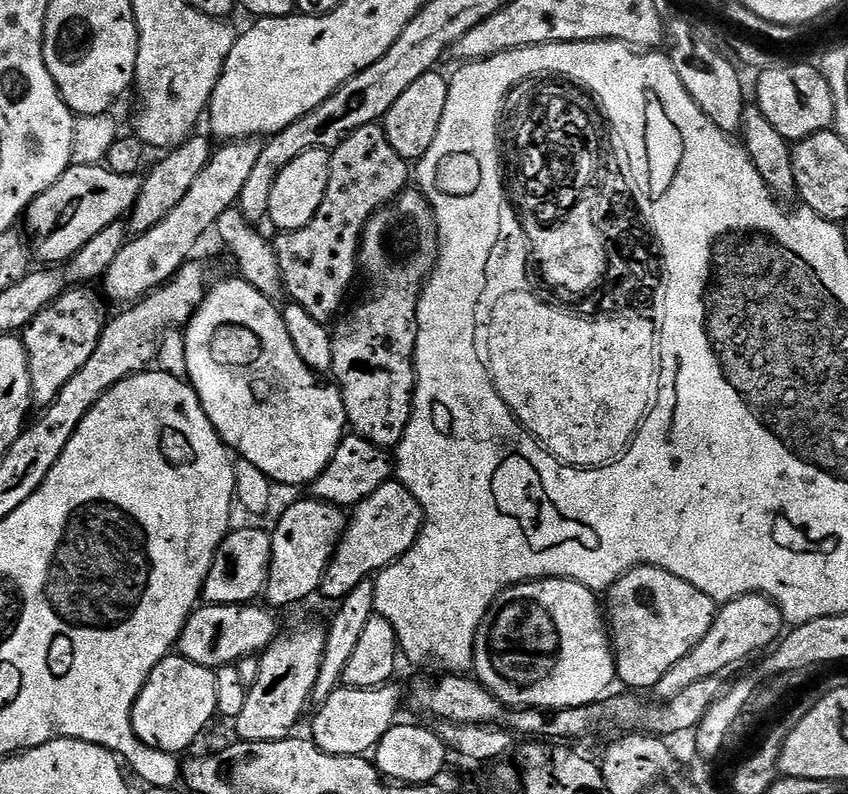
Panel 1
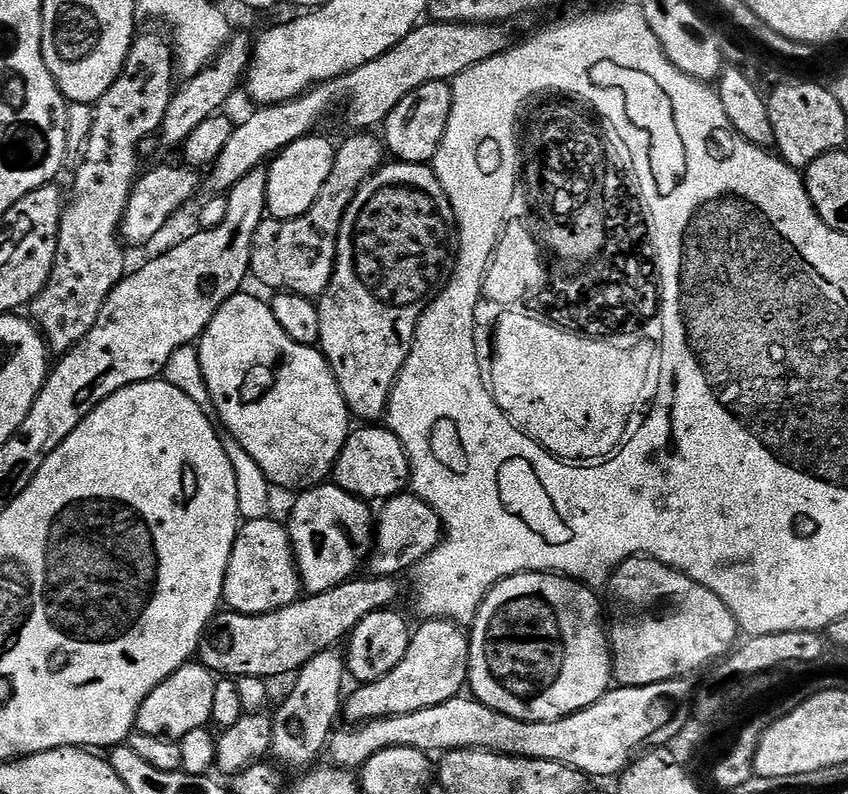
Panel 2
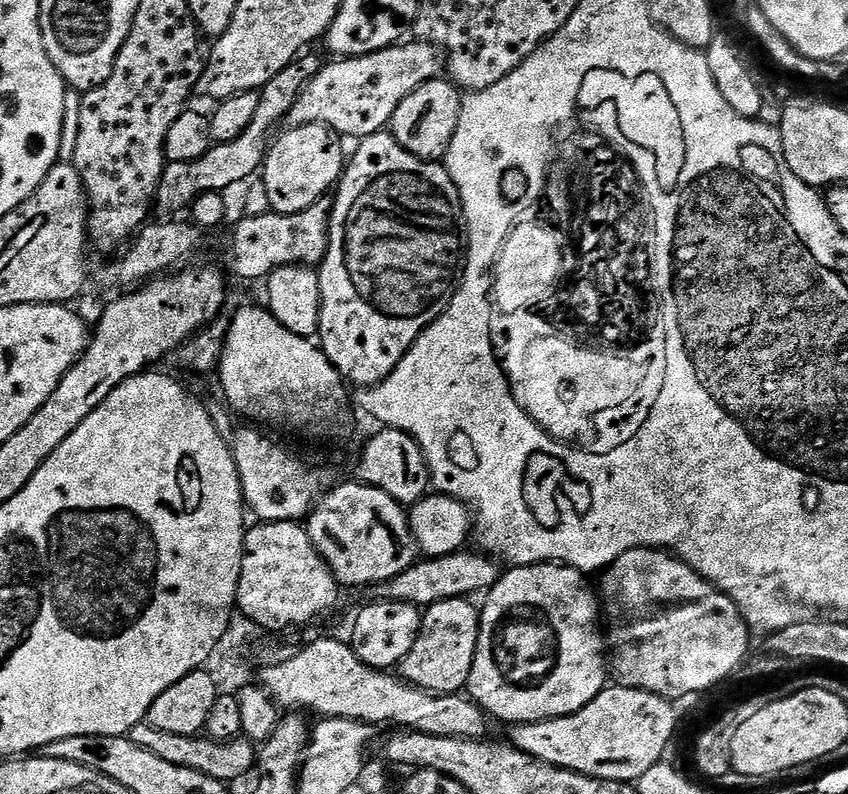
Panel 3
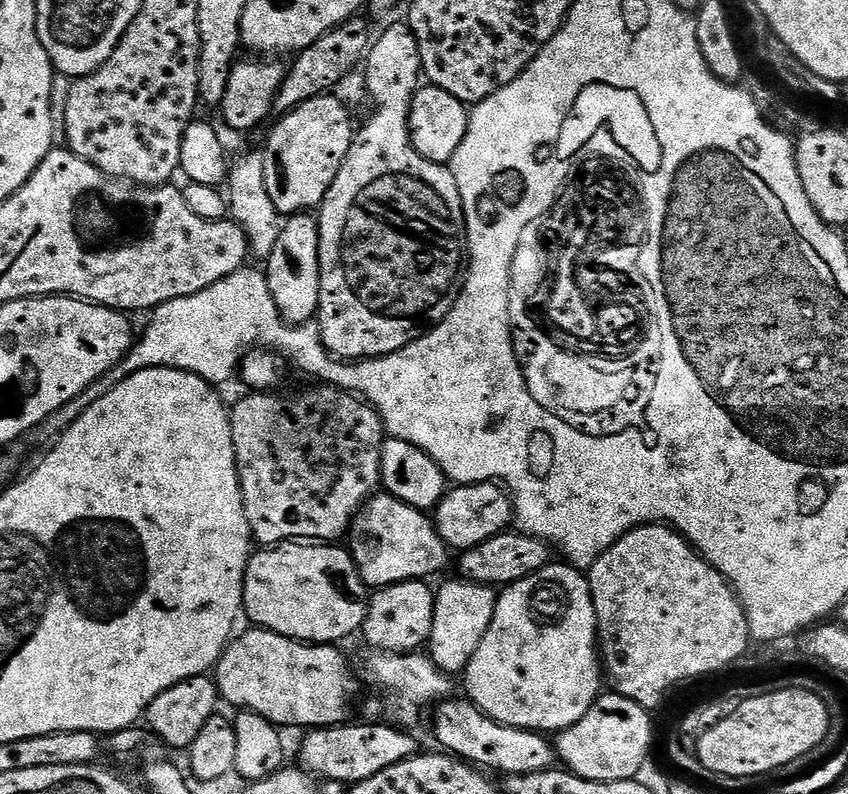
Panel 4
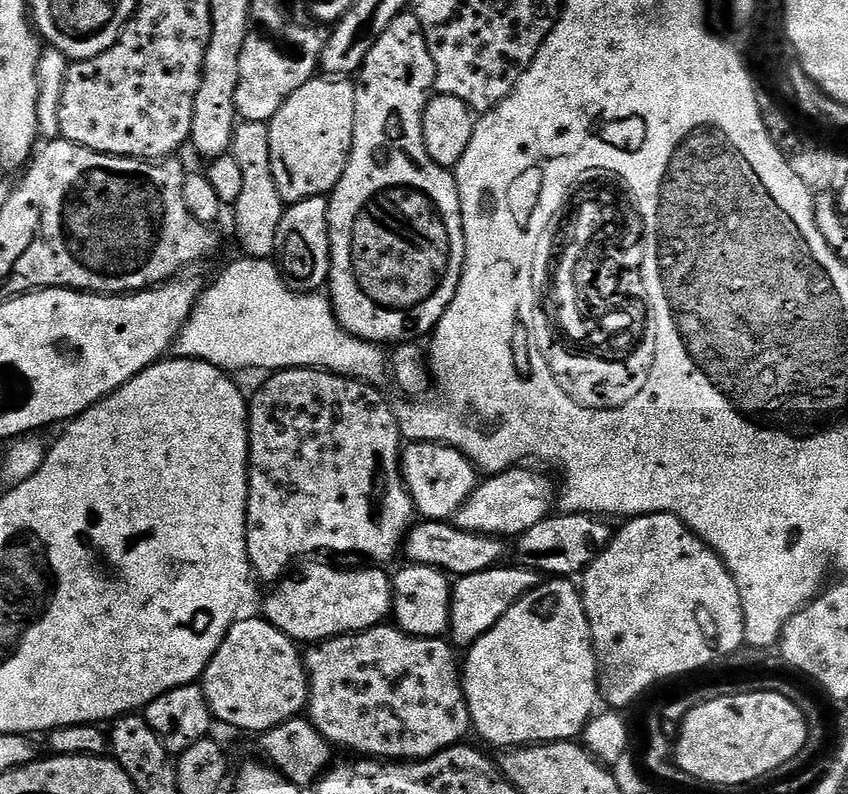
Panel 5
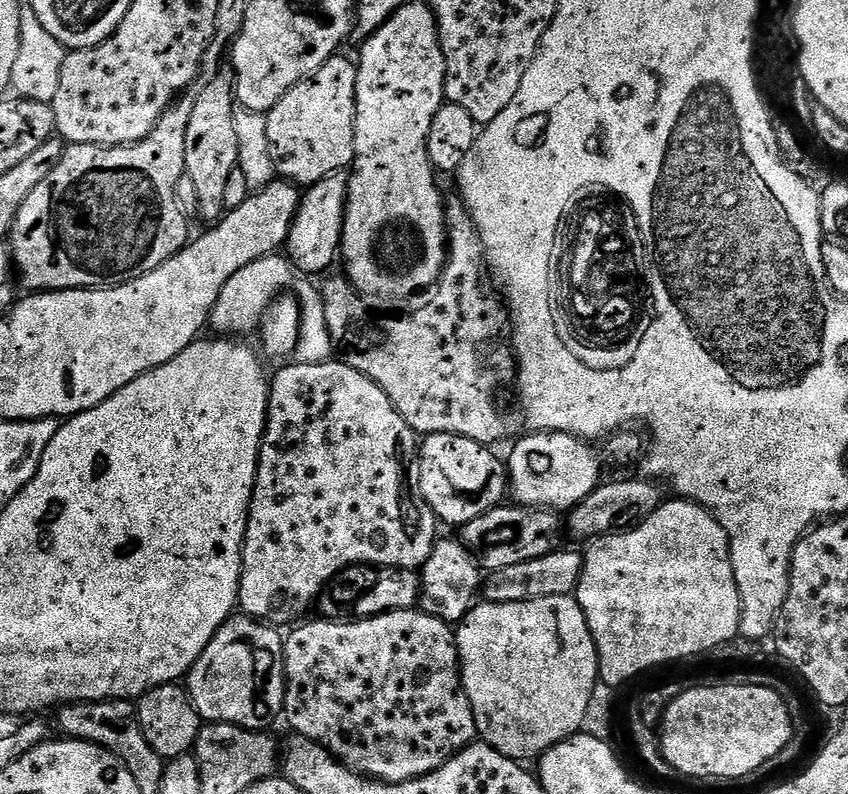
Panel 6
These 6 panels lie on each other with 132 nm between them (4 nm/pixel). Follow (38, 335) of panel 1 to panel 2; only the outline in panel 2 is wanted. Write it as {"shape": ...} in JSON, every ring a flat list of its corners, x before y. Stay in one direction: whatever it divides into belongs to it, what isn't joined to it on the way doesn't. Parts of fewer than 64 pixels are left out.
{"shape":[[141,31,136,39,132,41,132,49,126,58,126,62,122,66,122,74,118,74,118,78,114,82,114,86,110,86,110,90,106,90,106,94,102,94,102,98,96,101,92,108,93,126,90,130,88,143,84,145,82,151,82,159,79,161,74,177,76,181,72,184,72,200,67,201,64,209,64,216,60,220,60,233,58,234,58,250,50,278,46,282,46,286,36,295,30,305,30,319,33,324,40,330,40,335,44,337,49,349,53,353,63,354,69,352,71,348,75,348,78,342,82,342,82,338,86,338,86,334,90,334,90,330,94,330,94,322,98,322,98,314,102,314,102,306,106,302,108,295,114,290,114,286,126,275,126,267,124,268,124,252,126,253,125,245,120,239,120,223,126,214,126,204,132,193,132,188,135,186,138,177,141,175,142,157,140,154,140,144,147,136,159,133,160,123,166,118,166,110,172,101,172,94,178,87,178,76,174,71,174,48,170,43,169,37,164,36,160,32,144,32]]}

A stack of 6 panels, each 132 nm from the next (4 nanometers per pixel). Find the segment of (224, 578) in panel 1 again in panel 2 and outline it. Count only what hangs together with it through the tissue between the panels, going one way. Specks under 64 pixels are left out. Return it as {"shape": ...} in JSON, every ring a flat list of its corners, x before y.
{"shape":[[276,518,241,523,226,570,223,603,231,611,257,616,274,610,282,610,296,600,301,599,301,596,300,572,296,569,296,556,292,552,292,543,288,537,287,527,281,521,279,524]]}

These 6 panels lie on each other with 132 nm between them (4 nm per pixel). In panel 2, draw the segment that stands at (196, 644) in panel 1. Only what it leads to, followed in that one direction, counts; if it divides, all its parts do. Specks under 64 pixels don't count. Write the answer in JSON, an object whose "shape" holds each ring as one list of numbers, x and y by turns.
{"shape":[[365,575,365,580,353,578,317,596,305,595,282,610,266,614,242,614,221,611,213,618,198,649,199,663,213,674,224,678,242,676,288,676,300,671,310,658,328,648,347,641,366,614,382,612,393,607,400,596,400,580,394,576]]}

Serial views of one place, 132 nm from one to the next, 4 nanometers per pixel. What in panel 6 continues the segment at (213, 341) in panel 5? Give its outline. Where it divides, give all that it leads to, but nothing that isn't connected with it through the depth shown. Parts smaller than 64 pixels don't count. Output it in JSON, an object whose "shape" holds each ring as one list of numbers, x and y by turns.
{"shape":[[273,254,258,258,258,262,250,262,250,266,238,270,238,274,234,274,234,278,230,278,226,286,222,286,222,294,218,294,218,302,212,311,211,327,220,331,217,333,244,338,247,332,252,332,255,328,257,331,261,327,268,307,276,298,285,295,286,290,291,290,300,301,300,342,294,353,295,359,302,364,324,364,333,359,334,345,326,322,324,293,308,280,311,279,298,278,287,255]]}

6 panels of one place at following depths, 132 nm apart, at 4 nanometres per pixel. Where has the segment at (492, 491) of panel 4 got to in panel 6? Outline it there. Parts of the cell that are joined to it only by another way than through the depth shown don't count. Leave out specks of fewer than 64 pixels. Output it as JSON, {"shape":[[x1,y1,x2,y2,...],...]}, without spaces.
{"shape":[[532,432,527,434,512,448,512,457,507,457,510,496,519,507,543,508,557,514,567,513,577,508,589,494,602,482,600,476,600,456,593,445,586,440,579,440,565,432]]}

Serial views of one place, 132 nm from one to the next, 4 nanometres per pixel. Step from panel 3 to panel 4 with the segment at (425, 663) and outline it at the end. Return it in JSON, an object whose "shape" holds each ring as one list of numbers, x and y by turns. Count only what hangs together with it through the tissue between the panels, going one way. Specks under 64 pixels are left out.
{"shape":[[455,579,435,589,434,626,426,645,427,655,442,671,449,674,463,673,470,658,474,658,474,650,478,650,478,642,482,642,490,626,490,618,494,618,498,595,495,587,476,584,473,580]]}

